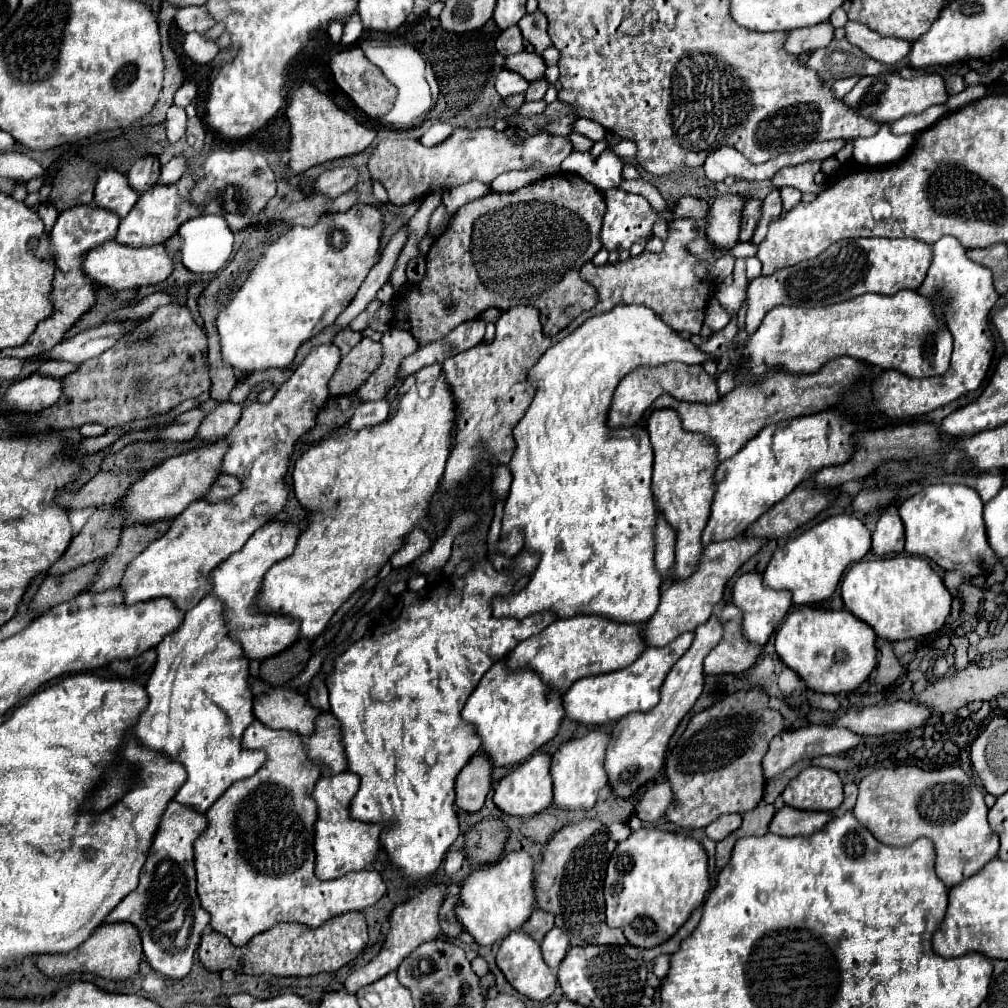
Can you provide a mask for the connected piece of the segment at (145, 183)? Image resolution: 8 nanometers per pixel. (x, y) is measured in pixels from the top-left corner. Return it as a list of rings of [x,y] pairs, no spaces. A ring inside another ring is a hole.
[[[145,156],[145,158],[139,158],[131,166],[131,170],[127,172],[127,178],[129,178],[129,184],[133,186],[133,190],[143,194],[145,190],[149,190],[151,186],[157,184],[159,174],[161,174],[159,160],[155,156]]]

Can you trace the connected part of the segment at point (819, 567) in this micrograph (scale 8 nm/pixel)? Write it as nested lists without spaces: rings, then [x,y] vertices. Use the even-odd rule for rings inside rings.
[[[839,514],[831,516],[801,536],[789,540],[781,550],[777,550],[765,570],[765,584],[775,590],[791,590],[795,604],[811,604],[829,598],[845,568],[859,562],[871,550],[871,532],[865,522],[857,516]]]

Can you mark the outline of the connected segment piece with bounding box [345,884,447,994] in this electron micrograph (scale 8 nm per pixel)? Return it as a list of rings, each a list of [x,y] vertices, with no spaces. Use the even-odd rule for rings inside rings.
[[[435,884],[435,886],[429,886],[425,888],[423,892],[419,892],[417,896],[409,898],[407,902],[403,904],[397,904],[389,916],[389,932],[387,932],[387,938],[383,942],[383,948],[381,952],[363,968],[355,970],[353,974],[349,974],[349,978],[345,980],[345,990],[349,994],[355,994],[359,988],[367,986],[367,984],[373,984],[375,980],[387,976],[389,972],[397,970],[401,960],[407,958],[407,954],[411,954],[411,950],[415,950],[415,946],[423,944],[423,942],[429,942],[429,940],[435,940],[441,932],[441,926],[439,926],[439,908],[445,900],[445,894],[447,894],[447,886],[445,884]]]

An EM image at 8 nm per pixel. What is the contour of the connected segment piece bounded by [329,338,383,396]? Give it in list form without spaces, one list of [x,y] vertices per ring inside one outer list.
[[[363,338],[347,356],[343,356],[335,376],[329,382],[331,396],[339,396],[339,394],[343,396],[355,392],[361,384],[367,382],[373,370],[379,368],[381,358],[383,358],[381,342]]]

